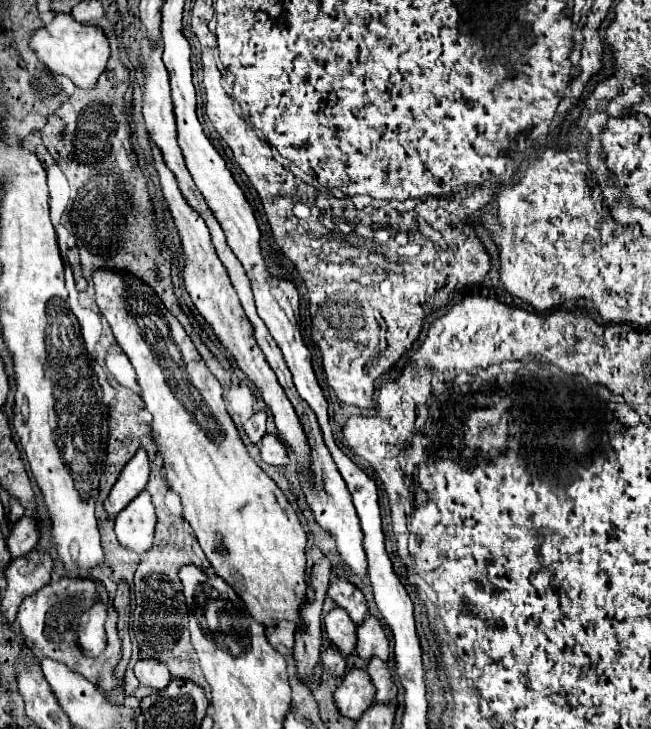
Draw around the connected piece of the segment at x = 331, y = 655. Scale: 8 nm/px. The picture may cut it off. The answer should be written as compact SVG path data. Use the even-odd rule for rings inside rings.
M330 647L330 649L322 655L322 665L324 665L324 669L330 671L332 675L342 677L342 675L344 675L344 669L346 669L346 659L344 659L344 655L342 655L338 649Z

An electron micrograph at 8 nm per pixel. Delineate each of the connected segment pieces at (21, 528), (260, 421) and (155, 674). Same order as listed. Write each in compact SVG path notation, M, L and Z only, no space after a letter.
M22 517L18 523L10 525L10 533L8 533L6 543L8 543L12 557L22 557L38 545L38 539L40 539L38 519L36 517Z
M258 411L254 413L246 423L244 423L244 431L250 437L250 441L260 441L266 433L266 413Z
M152 659L138 661L134 665L134 675L142 685L148 685L154 689L164 689L172 679L170 671L166 671L166 667L162 663L152 661Z

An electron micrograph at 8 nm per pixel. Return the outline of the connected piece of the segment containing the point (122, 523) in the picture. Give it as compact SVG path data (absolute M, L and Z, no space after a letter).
M144 489L136 495L118 515L116 515L116 535L118 541L140 553L152 547L156 527L156 513L150 499L150 493Z

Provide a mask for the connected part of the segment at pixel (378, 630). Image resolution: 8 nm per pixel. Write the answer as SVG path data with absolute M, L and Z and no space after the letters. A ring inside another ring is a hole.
M368 613L368 617L364 617L364 621L358 625L358 647L356 653L362 659L372 659L372 657L380 657L380 659L388 659L388 637L384 633L382 623Z

